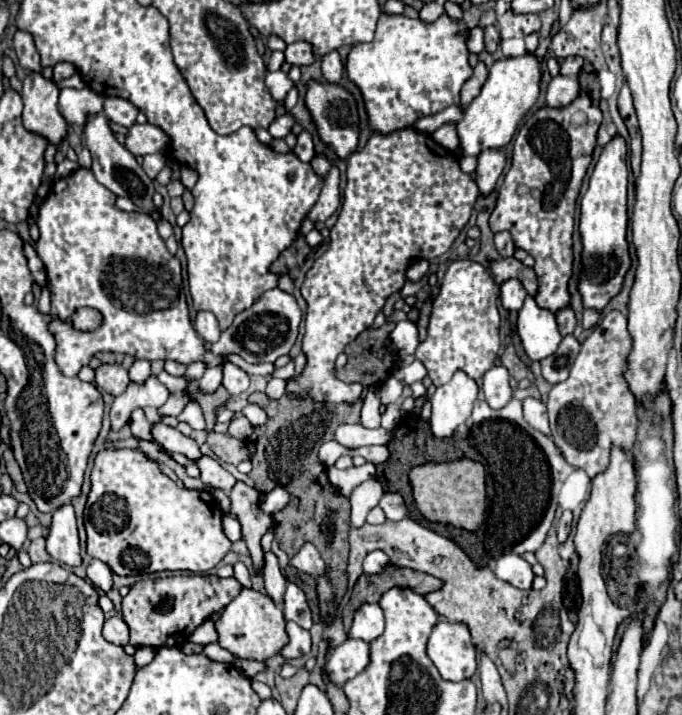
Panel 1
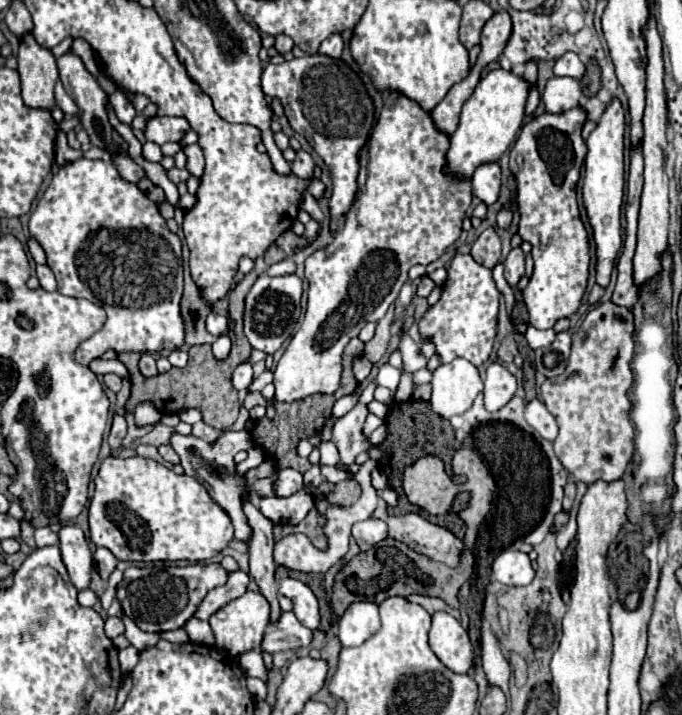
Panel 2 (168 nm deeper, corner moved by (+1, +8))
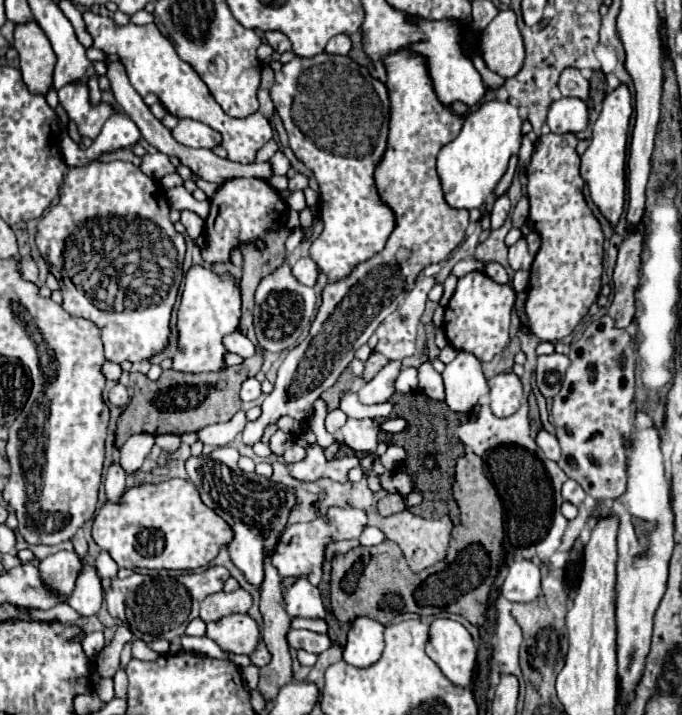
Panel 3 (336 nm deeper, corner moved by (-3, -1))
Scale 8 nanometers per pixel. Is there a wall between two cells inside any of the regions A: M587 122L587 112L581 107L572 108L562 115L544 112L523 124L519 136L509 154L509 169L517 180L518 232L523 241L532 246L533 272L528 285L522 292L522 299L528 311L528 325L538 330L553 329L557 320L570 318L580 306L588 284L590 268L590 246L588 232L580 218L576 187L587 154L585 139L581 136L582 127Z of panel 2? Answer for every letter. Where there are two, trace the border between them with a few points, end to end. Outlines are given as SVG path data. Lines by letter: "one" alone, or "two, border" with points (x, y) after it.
A: one

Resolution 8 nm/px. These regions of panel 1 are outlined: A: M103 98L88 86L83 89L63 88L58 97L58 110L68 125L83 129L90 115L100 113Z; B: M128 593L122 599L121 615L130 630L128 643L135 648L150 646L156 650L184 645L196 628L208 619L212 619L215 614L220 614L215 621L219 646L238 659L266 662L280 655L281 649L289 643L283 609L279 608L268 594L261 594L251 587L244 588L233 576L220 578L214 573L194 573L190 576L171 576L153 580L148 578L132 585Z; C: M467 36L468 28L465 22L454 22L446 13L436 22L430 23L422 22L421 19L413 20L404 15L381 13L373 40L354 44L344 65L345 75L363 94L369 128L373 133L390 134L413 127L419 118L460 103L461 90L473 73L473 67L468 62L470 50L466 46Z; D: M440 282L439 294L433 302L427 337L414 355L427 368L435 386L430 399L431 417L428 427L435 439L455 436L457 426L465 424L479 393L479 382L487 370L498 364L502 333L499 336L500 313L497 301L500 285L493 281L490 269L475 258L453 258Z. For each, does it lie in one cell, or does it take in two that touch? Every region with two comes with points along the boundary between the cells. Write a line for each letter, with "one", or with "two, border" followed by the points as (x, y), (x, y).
A: one
B: two, border (243, 587), (221, 610), (221, 613)
C: one
D: two, border (475, 381), (464, 371), (458, 370), (446, 383), (436, 388)

